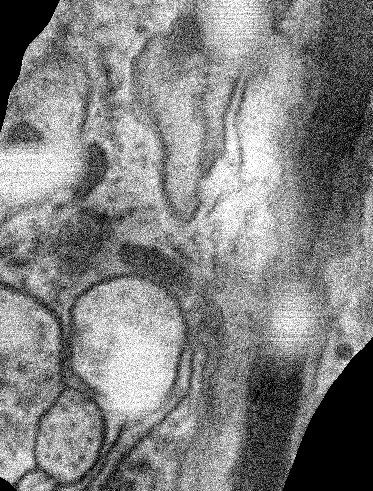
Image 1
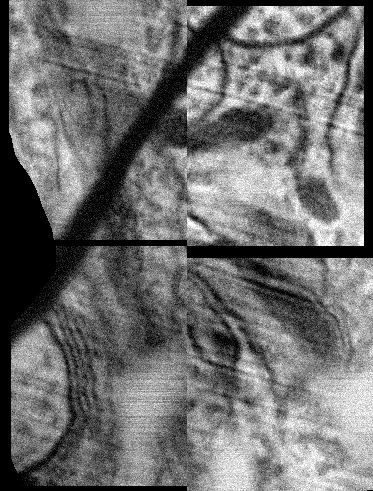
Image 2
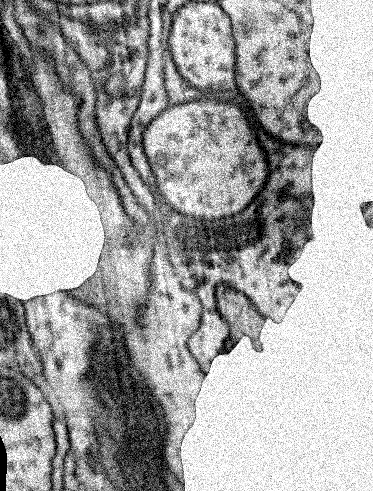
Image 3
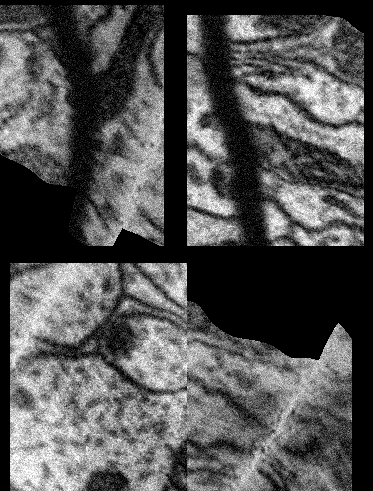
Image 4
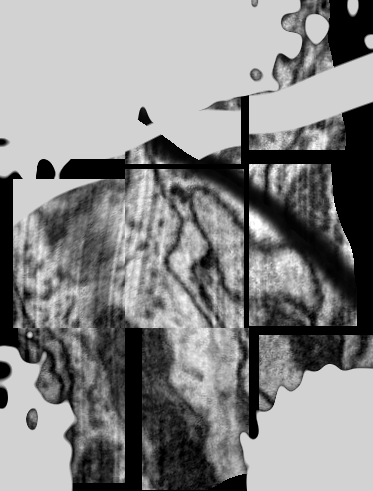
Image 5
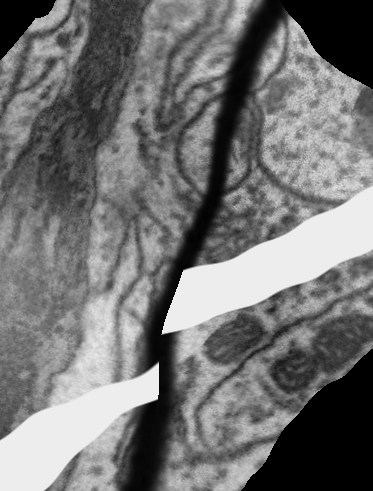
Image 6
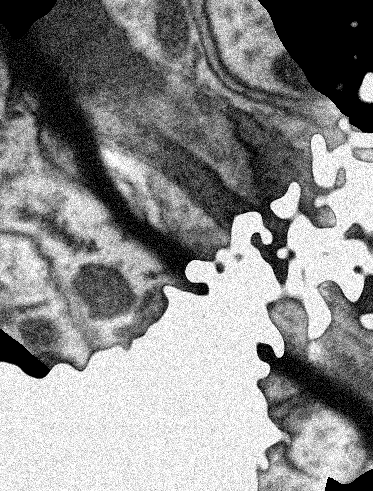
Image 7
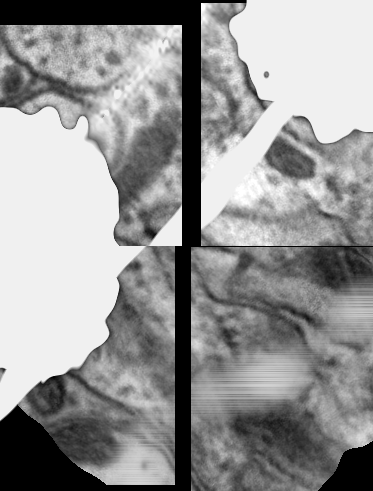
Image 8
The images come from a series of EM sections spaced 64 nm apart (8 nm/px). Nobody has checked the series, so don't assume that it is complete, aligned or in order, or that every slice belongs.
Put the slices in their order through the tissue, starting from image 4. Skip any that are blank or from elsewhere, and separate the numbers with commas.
4, 2, 8, 5, 3, 1, 6, 7

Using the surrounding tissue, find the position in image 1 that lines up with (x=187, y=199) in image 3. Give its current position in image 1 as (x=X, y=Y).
(x=164, y=315)

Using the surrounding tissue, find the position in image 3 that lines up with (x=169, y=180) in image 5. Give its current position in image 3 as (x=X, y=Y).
(x=186, y=263)

